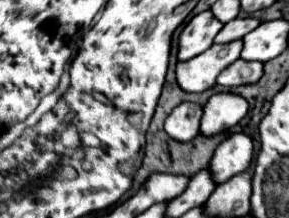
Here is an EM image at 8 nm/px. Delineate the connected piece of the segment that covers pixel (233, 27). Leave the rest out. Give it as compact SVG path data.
M237 17L237 19L223 25L223 29L215 37L215 43L229 43L229 41L235 41L235 39L243 39L257 25L259 25L259 19L255 19L255 17L245 17L245 19Z

